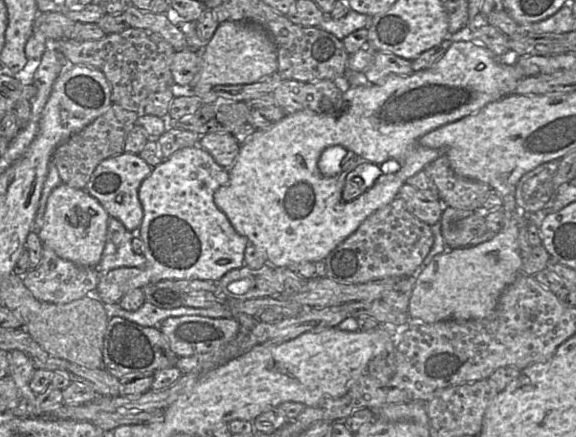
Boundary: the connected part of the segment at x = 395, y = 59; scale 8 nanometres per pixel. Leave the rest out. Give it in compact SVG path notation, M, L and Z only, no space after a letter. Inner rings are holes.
M376 52L371 64L363 71L368 83L373 85L382 84L390 74L407 76L411 73L411 61L386 52Z

